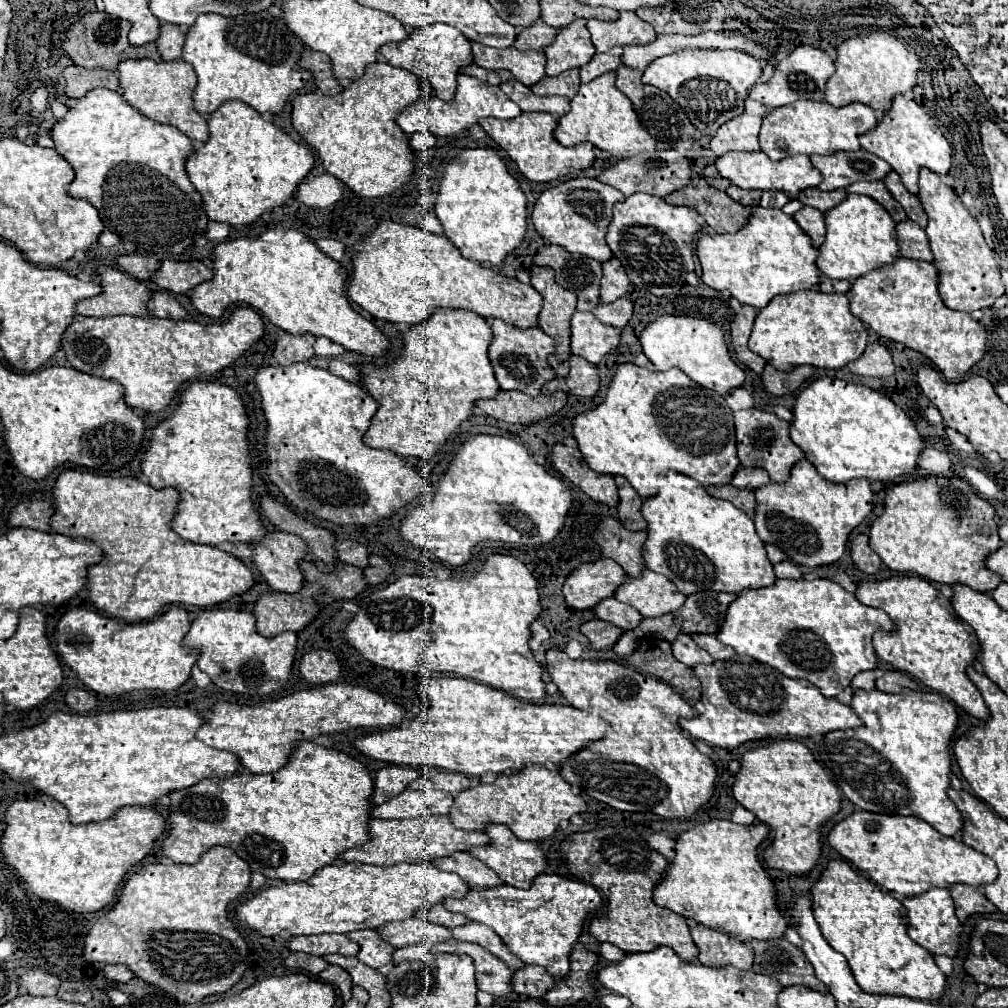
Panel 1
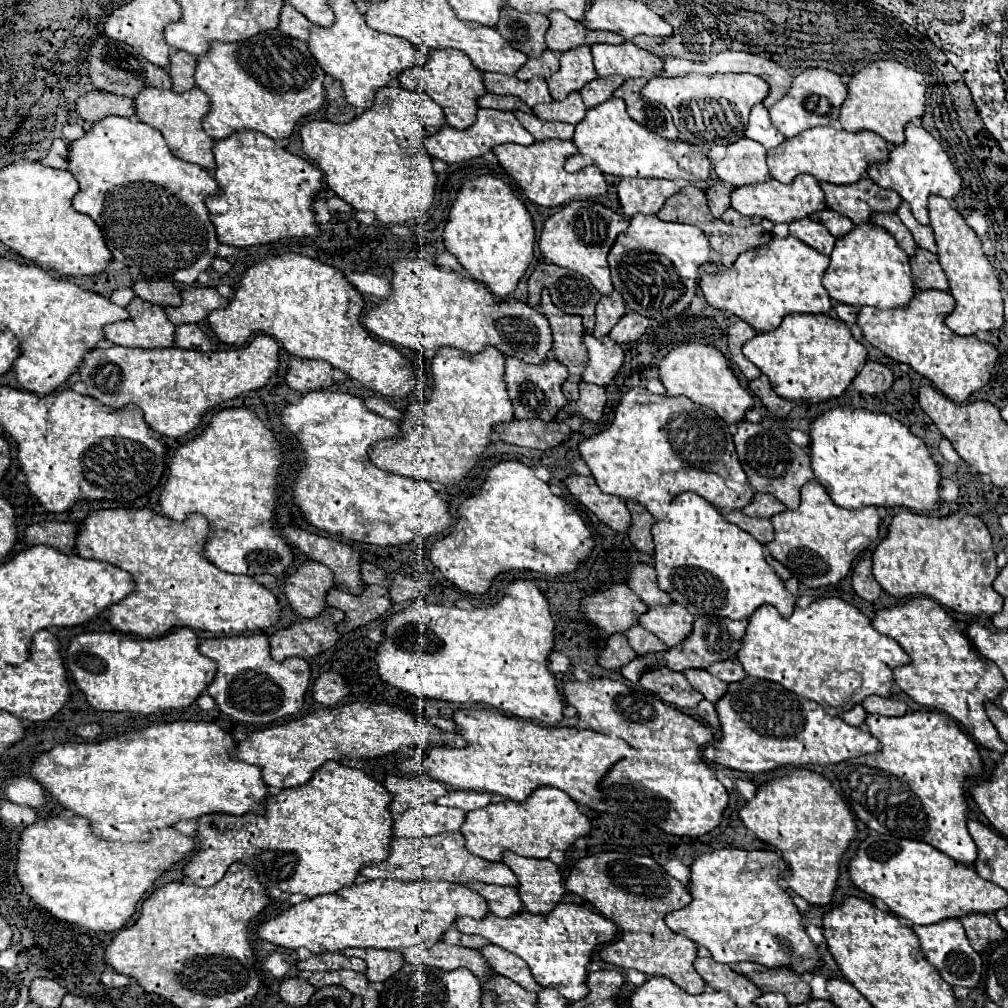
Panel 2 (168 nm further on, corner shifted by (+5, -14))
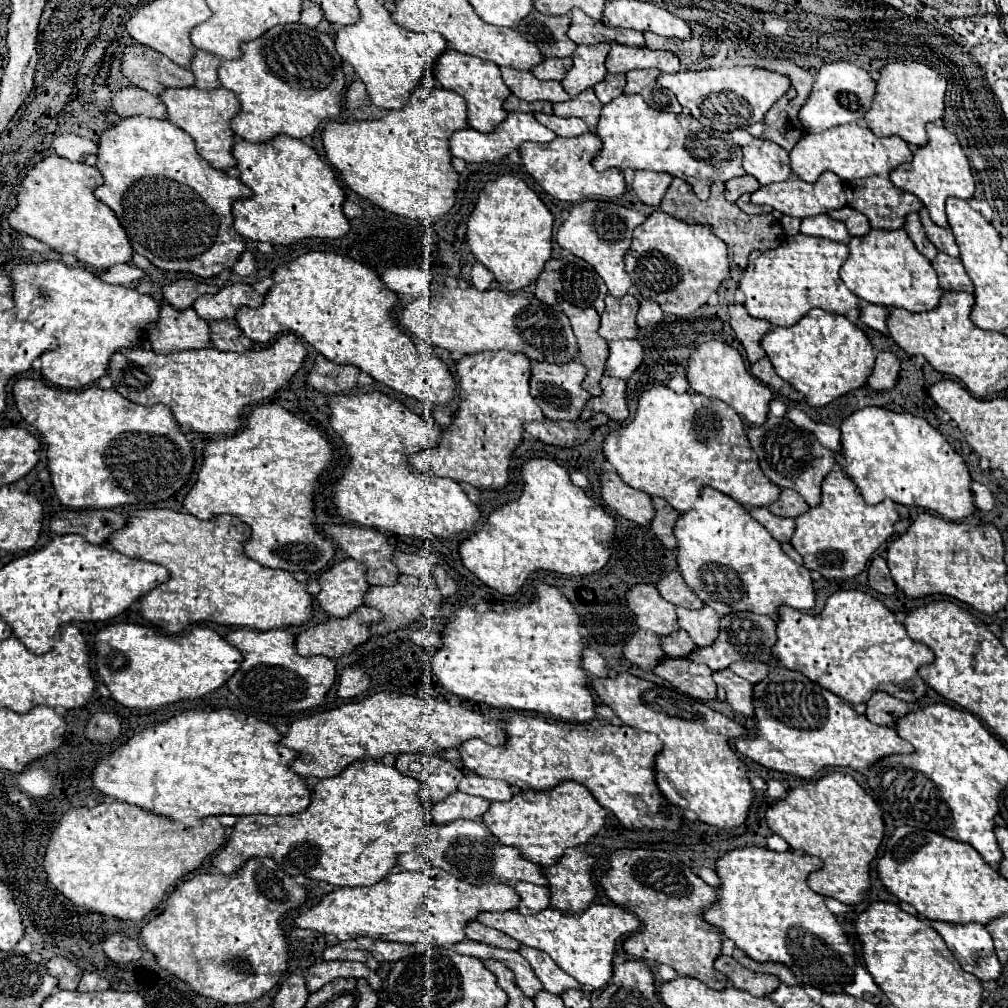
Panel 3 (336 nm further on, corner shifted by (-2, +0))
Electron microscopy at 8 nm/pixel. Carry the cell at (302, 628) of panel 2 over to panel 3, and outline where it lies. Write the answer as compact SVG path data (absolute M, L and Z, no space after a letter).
M362 607L352 617L346 619L328 619L326 623L314 625L298 635L296 647L302 657L324 655L328 659L338 659L352 653L356 647L370 639L370 627L380 623L384 617L380 611Z

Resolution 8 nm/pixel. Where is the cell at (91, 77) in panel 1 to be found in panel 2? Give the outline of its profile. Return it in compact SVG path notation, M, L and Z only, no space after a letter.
M89 91L75 101L75 113L81 119L93 123L105 115L131 117L135 115L135 107L133 107L133 99L129 97L113 95L107 91Z

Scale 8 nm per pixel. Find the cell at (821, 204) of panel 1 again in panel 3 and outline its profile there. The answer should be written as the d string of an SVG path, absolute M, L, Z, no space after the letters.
M844 207L844 209L832 211L828 215L832 219L836 219L836 221L842 221L848 227L848 231L850 231L852 237L864 237L864 235L870 233L868 219L862 213L856 213L856 209L852 209L852 207Z

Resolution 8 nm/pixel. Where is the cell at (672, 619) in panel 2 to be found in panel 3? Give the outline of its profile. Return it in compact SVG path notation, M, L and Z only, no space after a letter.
M676 607L680 627L696 641L700 647L714 645L718 633L720 633L720 615L712 611L710 607L690 611L684 607Z

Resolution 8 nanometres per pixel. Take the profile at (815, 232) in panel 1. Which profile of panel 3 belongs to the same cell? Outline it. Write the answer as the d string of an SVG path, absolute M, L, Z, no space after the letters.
M816 215L816 217L804 219L800 231L804 235L810 235L810 237L824 237L830 241L840 241L840 243L848 241L848 237L850 237L846 225L830 219L828 215Z

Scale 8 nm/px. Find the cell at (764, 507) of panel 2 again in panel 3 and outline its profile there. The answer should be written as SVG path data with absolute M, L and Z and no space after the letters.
M782 489L780 501L776 501L776 505L768 505L768 511L772 511L778 517L800 517L810 509L810 505L792 489Z

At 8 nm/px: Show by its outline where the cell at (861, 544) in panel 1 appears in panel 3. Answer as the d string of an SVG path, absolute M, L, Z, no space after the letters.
M876 557L870 563L870 567L868 567L868 583L878 593L884 593L884 595L896 593L896 585L894 585L894 581L890 577L890 569L888 569L884 557Z

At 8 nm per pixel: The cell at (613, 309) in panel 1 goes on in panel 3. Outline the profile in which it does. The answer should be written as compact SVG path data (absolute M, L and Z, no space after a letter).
M644 299L640 303L640 311L638 311L638 325L640 327L656 325L656 323L662 321L662 317L664 317L664 313L662 313L662 309L660 309L660 305L656 301Z

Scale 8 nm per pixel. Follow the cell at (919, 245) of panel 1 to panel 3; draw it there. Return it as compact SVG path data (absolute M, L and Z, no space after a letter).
M938 253L936 261L932 261L932 267L936 269L940 277L940 285L944 291L966 291L974 293L972 279L968 277L964 265L960 259L948 257L946 253Z

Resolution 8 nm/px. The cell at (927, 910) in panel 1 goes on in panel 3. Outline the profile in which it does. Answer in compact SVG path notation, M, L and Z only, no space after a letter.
M930 921L930 925L948 943L964 971L982 981L996 981L1002 975L994 941L984 925L944 925L942 921Z

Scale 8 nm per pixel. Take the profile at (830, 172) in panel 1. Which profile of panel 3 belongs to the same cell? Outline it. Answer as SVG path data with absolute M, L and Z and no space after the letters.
M866 177L860 181L846 181L844 189L846 189L848 205L860 211L862 215L866 215L874 229L890 229L890 231L902 229L906 223L906 215L912 211L920 211L924 207L920 199L916 199L912 193L894 187L888 177Z

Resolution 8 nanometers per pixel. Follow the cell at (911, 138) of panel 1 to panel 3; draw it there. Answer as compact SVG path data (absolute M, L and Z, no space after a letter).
M928 125L928 145L926 147L918 147L914 151L914 159L908 165L900 165L900 169L894 169L890 173L890 181L908 191L914 193L930 211L930 219L940 225L940 227L948 227L948 219L946 219L946 211L944 211L944 203L948 197L960 197L964 201L974 197L974 177L972 177L972 169L968 163L968 157L964 155L958 139L944 127L938 125Z

